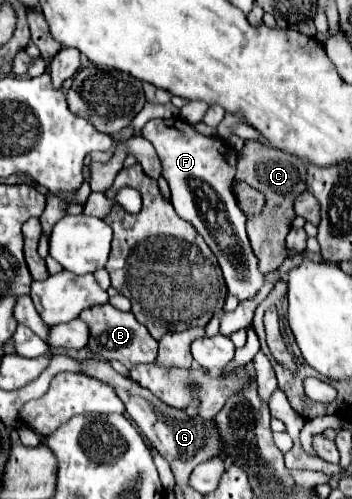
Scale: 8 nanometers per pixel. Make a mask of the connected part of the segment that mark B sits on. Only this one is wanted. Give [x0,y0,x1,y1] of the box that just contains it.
[81,303,157,367]

